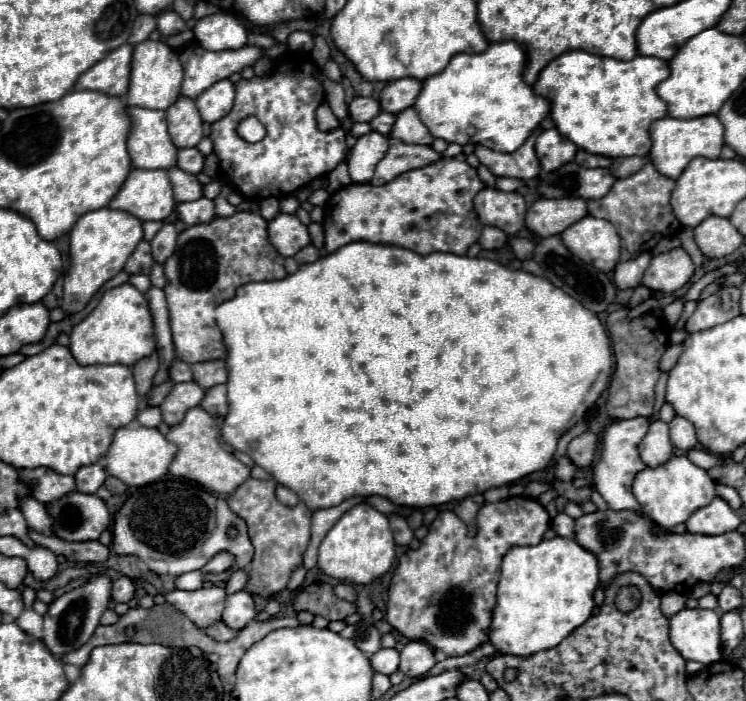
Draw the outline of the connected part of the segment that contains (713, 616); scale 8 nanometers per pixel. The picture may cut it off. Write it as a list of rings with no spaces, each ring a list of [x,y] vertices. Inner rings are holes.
[[[684,608],[670,618],[670,640],[686,658],[704,666],[724,658],[720,642],[720,614],[702,608]]]

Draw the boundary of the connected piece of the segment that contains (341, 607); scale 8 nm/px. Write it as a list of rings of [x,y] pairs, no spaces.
[[[326,582],[300,588],[296,598],[292,600],[292,608],[296,612],[308,610],[314,616],[324,616],[326,620],[344,620],[346,616],[356,612],[356,604],[334,596],[332,586]]]

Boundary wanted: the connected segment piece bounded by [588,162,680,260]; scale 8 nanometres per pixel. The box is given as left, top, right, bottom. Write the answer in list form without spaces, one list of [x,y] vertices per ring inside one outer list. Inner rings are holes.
[[[648,162],[640,172],[616,180],[612,190],[598,200],[588,200],[588,214],[594,218],[604,218],[612,222],[622,238],[622,260],[632,260],[636,258],[642,250],[648,248],[650,244],[650,234],[652,234],[652,244],[656,244],[660,234],[666,234],[674,228],[680,230],[678,220],[672,214],[670,208],[670,194],[674,190],[674,180],[662,176],[652,162]]]

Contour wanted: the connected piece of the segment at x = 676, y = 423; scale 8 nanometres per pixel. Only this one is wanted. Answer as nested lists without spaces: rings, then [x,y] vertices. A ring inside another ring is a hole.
[[[674,416],[670,422],[670,440],[680,450],[692,450],[698,444],[692,422],[688,422],[686,418]]]

